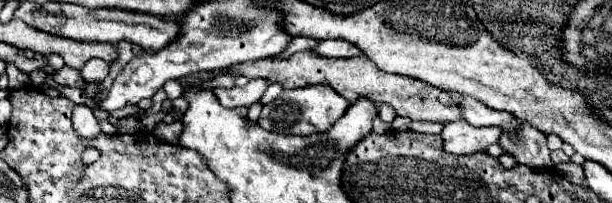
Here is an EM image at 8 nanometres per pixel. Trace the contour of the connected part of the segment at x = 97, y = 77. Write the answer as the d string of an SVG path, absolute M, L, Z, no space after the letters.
M92 58L84 64L84 68L80 72L86 78L86 82L100 82L108 76L108 62L104 62L100 58Z

